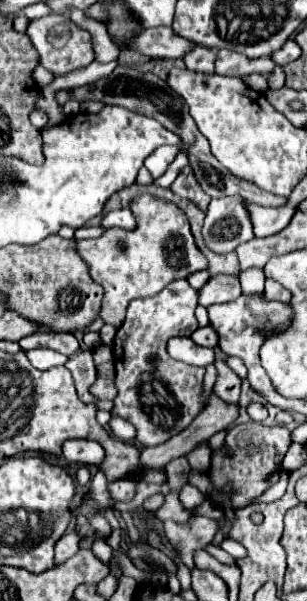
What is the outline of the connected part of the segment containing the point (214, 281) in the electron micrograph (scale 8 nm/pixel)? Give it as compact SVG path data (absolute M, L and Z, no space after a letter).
M212 275L202 289L198 289L198 305L210 307L214 303L226 303L242 293L236 275Z

